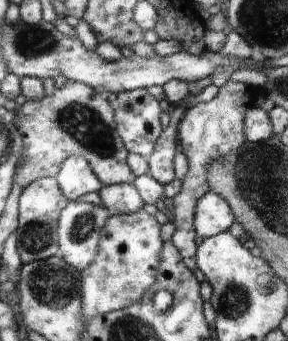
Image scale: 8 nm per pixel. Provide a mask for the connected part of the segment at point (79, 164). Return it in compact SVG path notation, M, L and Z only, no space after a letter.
M82 155L68 156L58 174L62 189L70 200L76 201L88 193L98 193L105 188L104 182L94 171L93 165Z

